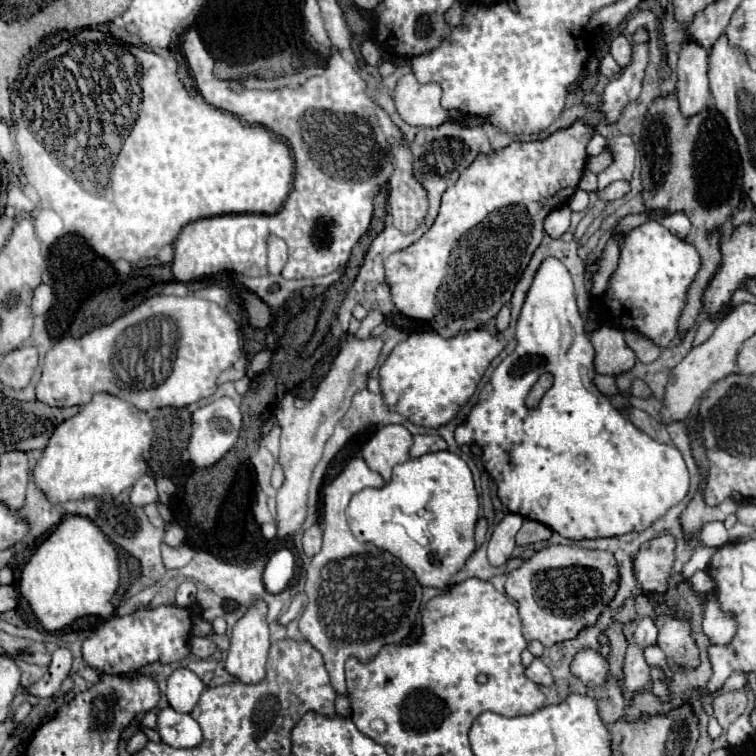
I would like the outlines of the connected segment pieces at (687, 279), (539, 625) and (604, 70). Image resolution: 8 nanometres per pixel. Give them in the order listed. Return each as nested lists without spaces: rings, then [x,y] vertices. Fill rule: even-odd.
[[[646,221],[620,239],[620,265],[610,277],[608,291],[598,299],[608,321],[620,329],[638,329],[658,347],[670,345],[678,337],[678,317],[684,309],[686,291],[700,269],[698,251],[674,237],[658,221]]]
[[[548,545],[540,549],[534,557],[524,561],[518,569],[508,573],[506,595],[518,601],[518,611],[522,617],[522,635],[526,641],[538,639],[544,647],[572,639],[586,625],[594,625],[604,607],[614,599],[618,591],[618,563],[608,551],[592,551],[574,545]]]
[[[606,55],[602,59],[602,63],[600,63],[600,73],[606,75],[606,77],[614,77],[614,75],[620,73],[620,67],[618,67],[618,63],[610,55]]]

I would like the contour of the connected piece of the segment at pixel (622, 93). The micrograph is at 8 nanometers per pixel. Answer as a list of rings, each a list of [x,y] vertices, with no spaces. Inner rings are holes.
[[[638,29],[632,37],[634,41],[634,53],[632,61],[624,71],[612,79],[604,93],[602,93],[602,103],[600,103],[600,113],[608,123],[616,123],[622,109],[640,97],[642,91],[642,79],[644,79],[644,69],[648,65],[648,29]]]

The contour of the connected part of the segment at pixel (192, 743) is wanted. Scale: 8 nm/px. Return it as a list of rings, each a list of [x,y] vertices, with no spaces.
[[[166,707],[158,713],[156,731],[162,743],[170,747],[196,747],[202,741],[202,729],[188,713],[176,713]]]

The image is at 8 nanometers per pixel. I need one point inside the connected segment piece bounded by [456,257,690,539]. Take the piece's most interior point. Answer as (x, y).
(574, 463)

